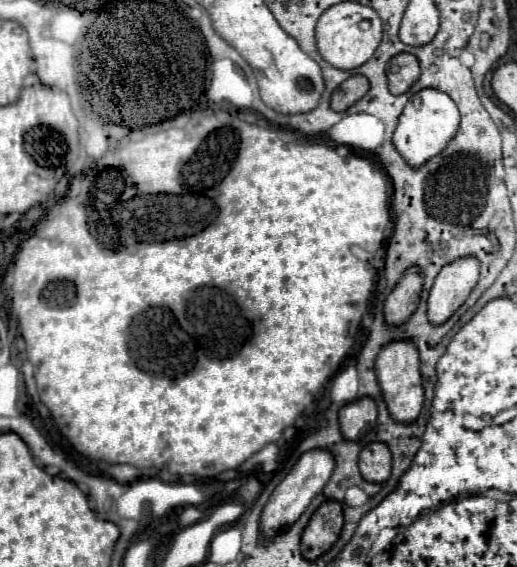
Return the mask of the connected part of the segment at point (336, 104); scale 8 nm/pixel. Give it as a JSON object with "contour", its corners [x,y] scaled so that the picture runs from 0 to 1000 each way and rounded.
{"contour":[[[681,132],[677,139],[669,139],[642,168],[642,178],[638,178],[638,189],[654,199],[669,196],[673,189],[681,189],[692,175],[700,175],[716,157],[716,146],[708,136],[700,132]]]}

